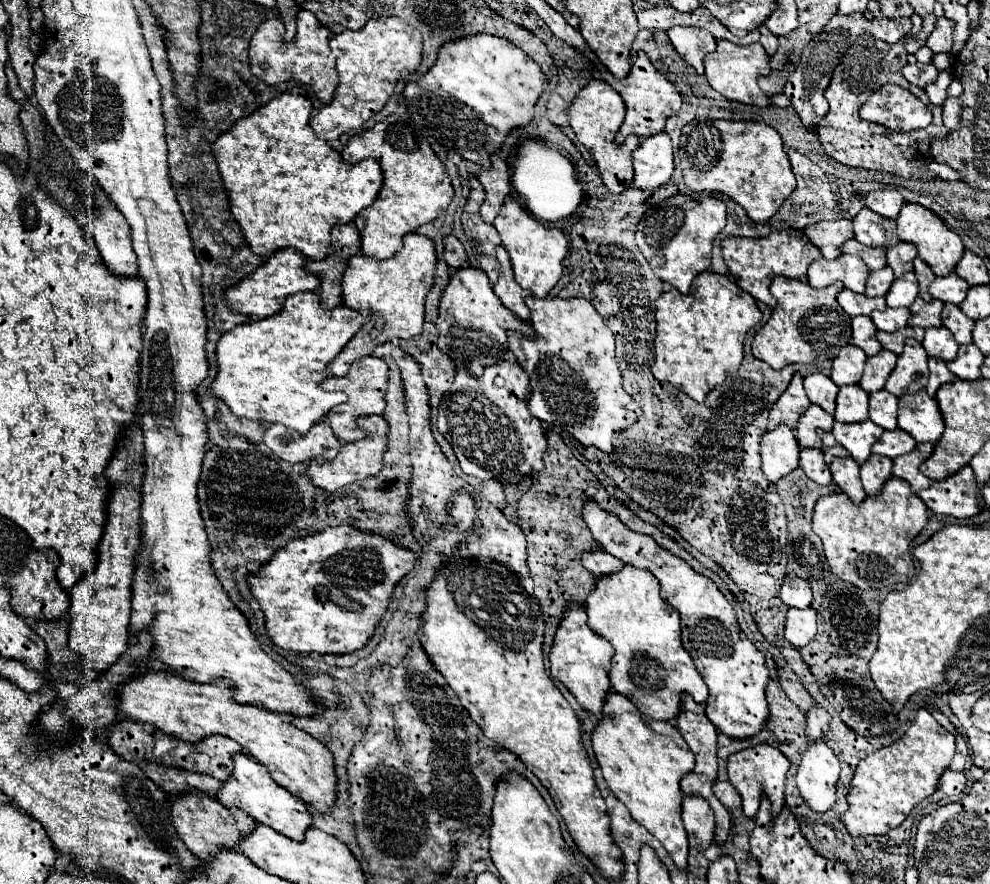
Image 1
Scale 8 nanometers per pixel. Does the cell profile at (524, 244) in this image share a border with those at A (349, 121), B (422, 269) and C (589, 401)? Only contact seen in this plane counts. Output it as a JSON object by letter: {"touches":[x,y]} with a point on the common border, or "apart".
{"A":"apart","B":"apart","C":{"touches":[539,297]}}

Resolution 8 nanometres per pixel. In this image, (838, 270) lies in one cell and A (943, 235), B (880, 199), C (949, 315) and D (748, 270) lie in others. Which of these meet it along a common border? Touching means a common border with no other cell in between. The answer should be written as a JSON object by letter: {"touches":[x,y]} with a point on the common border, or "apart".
{"A":"apart","B":"apart","C":"apart","D":{"touches":[809,264]}}

